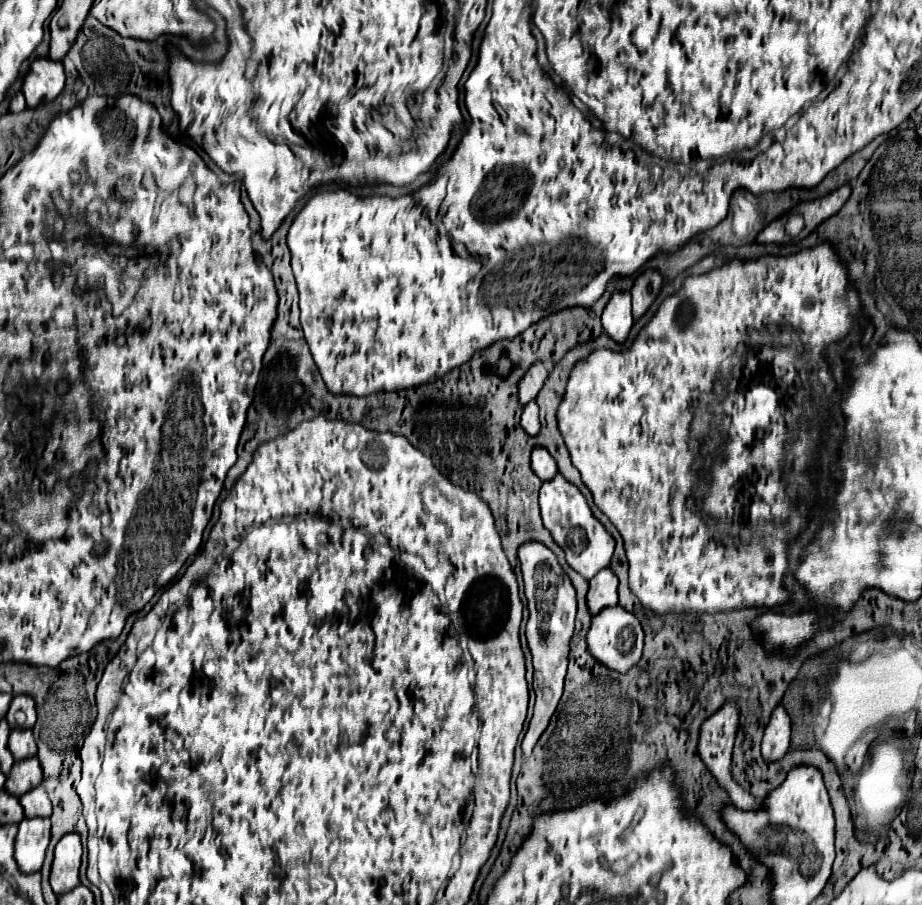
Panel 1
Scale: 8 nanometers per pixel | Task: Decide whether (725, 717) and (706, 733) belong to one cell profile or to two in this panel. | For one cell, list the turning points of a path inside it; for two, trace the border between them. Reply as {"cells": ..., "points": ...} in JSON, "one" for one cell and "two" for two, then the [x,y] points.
{"cells":"one","points":[[710,726]]}

